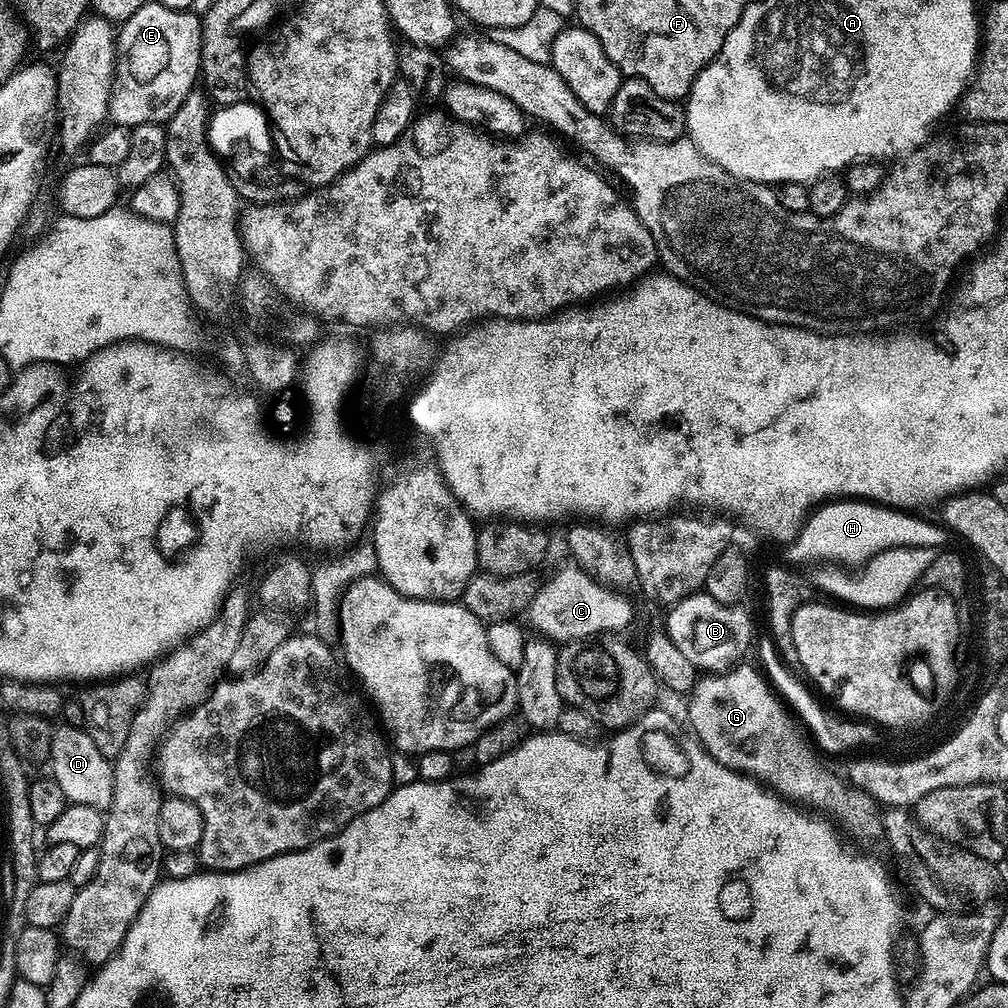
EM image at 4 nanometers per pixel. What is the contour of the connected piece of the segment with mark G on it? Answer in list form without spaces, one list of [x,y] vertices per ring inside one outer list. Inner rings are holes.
[[[740,664],[727,672],[701,677],[689,695],[688,720],[695,732],[693,735],[704,751],[710,753],[720,765],[756,780],[787,803],[827,816],[833,823],[838,822],[856,841],[879,841],[883,837],[883,815],[876,800],[856,785],[845,782],[842,776],[840,778],[822,762],[823,757],[763,673],[746,665]]]

